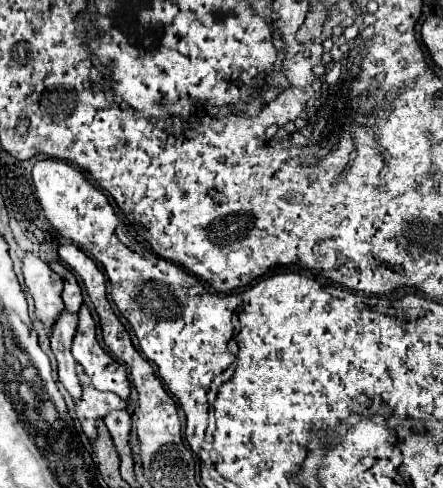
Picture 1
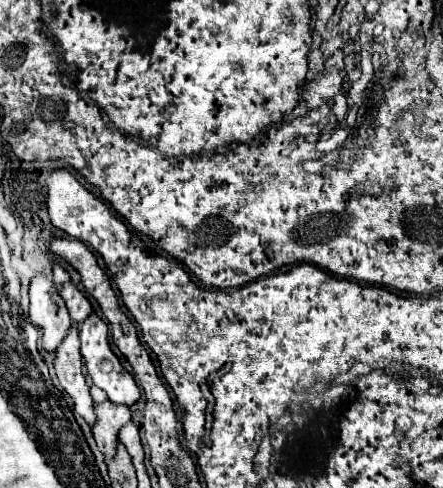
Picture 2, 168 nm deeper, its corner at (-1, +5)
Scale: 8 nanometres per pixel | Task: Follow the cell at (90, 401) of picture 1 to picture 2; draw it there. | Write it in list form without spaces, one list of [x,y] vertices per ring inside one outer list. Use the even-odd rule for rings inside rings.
[[[109,401],[95,405],[95,413],[97,413],[97,429],[93,429],[93,435],[99,451],[109,461],[115,457],[115,449],[119,443],[119,429],[131,421],[131,413],[125,405],[113,405]]]

